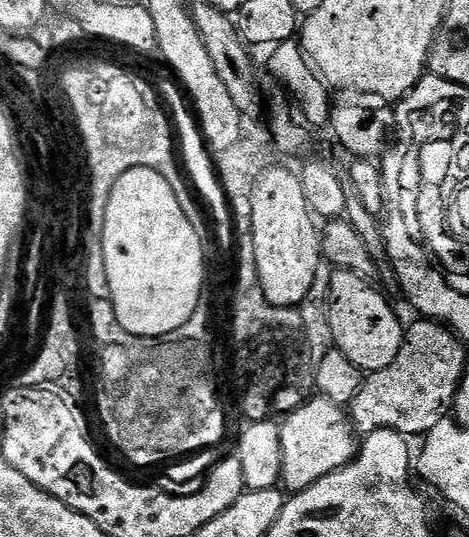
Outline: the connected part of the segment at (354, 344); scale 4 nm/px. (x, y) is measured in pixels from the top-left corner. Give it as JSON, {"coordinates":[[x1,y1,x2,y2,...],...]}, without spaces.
{"coordinates":[[341,270,335,274,332,284,329,282,326,287,330,300,328,320,332,326,331,338,336,339,335,346,365,373,386,369,404,344,405,324,400,324,391,305,368,284,371,282,365,276]]}

